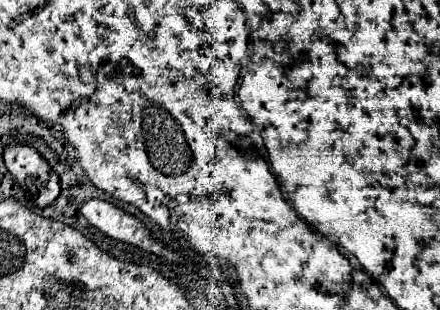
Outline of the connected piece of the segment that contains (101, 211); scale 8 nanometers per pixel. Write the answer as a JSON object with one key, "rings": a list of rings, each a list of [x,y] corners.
{"rings":[[[89,199],[81,213],[89,219],[89,223],[101,229],[105,235],[117,241],[125,241],[131,245],[139,245],[143,237],[149,235],[149,229],[133,215],[125,213],[117,205],[111,205],[101,199]]]}

